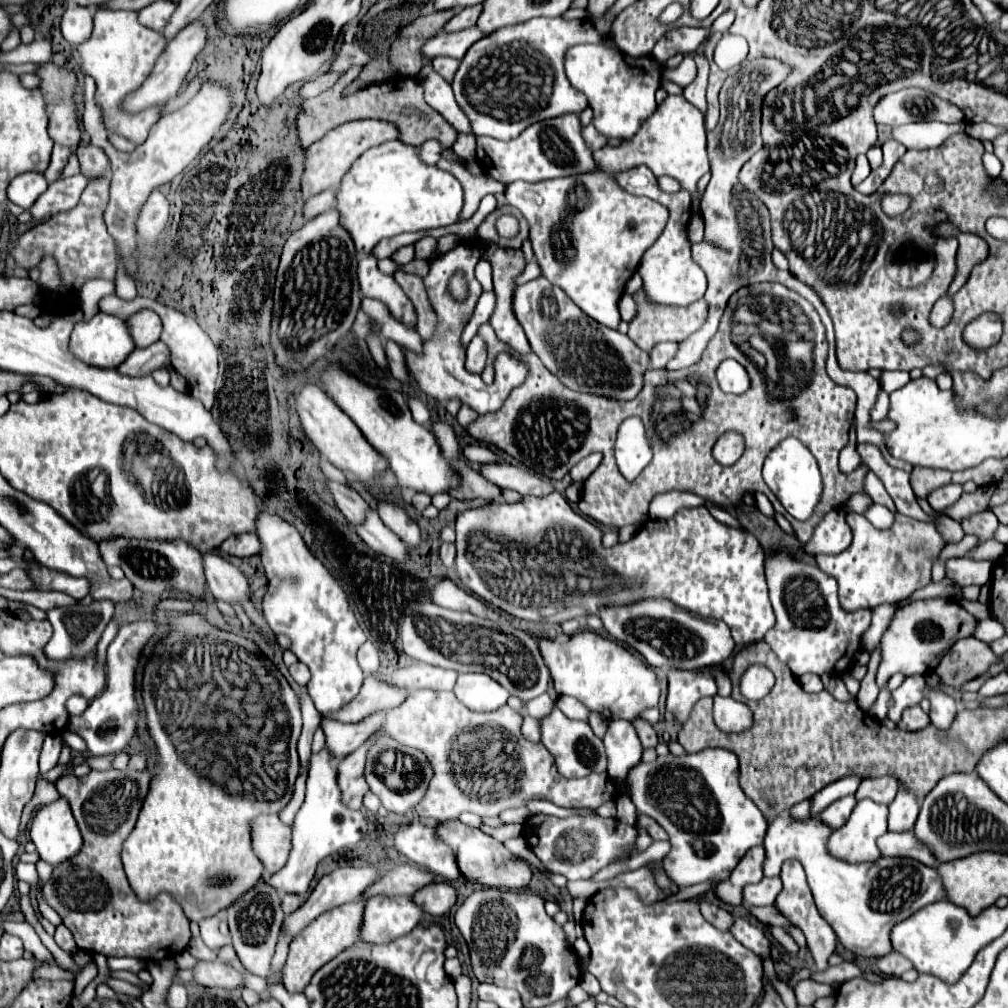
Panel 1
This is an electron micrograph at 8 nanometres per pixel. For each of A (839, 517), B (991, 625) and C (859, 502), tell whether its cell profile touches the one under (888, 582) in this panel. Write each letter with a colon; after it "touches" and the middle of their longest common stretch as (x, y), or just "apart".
A: touches (847, 546)
B: apart
C: touches (855, 512)

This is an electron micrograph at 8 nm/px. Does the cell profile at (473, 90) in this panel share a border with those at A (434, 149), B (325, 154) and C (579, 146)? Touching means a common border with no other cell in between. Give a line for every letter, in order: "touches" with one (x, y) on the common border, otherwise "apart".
A: apart
B: apart
C: touches (526, 127)

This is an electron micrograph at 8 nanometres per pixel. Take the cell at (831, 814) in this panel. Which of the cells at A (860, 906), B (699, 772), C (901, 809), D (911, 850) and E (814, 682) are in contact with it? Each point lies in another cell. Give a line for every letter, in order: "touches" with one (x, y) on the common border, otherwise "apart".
A: touches (826, 823)
B: apart
C: apart
D: apart
E: apart

